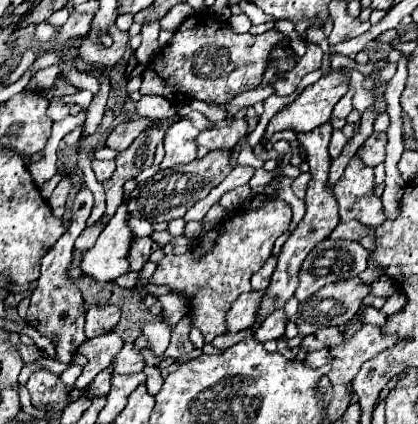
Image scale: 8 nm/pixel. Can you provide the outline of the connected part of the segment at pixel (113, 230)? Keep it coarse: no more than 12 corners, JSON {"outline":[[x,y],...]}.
{"outline":[[128,194],[80,268],[96,282],[128,272]]}

